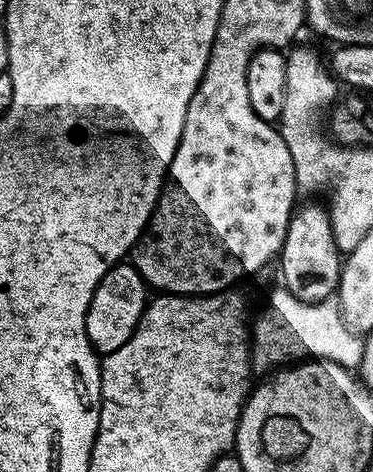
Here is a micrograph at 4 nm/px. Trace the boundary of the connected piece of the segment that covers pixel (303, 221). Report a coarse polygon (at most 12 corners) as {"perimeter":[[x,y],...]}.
{"perimeter":[[324,205],[294,209],[279,255],[300,302],[338,293],[343,255]]}

